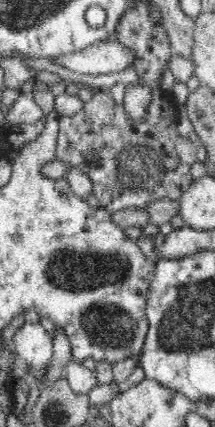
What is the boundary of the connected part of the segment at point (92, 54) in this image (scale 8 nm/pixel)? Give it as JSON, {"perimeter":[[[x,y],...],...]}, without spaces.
{"perimeter":[[[111,39],[51,61],[82,74],[99,75],[108,74],[108,72],[116,74],[116,72],[122,72],[131,67],[133,50]]]}

